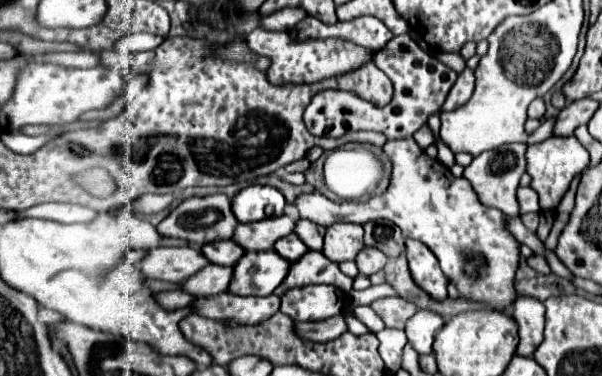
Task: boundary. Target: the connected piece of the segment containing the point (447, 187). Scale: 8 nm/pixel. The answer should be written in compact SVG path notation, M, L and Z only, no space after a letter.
M414 137L388 141L384 153L392 159L392 179L390 187L380 197L372 197L366 203L336 203L318 191L304 193L294 201L300 219L310 219L322 227L330 227L338 221L364 225L368 221L388 219L402 229L404 237L418 239L432 249L442 271L456 283L460 295L486 299L486 303L494 303L494 309L504 311L506 299L510 299L510 279L516 275L520 257L518 241L502 227L506 215L494 207L482 205L470 181L454 177L438 159L430 159Z

